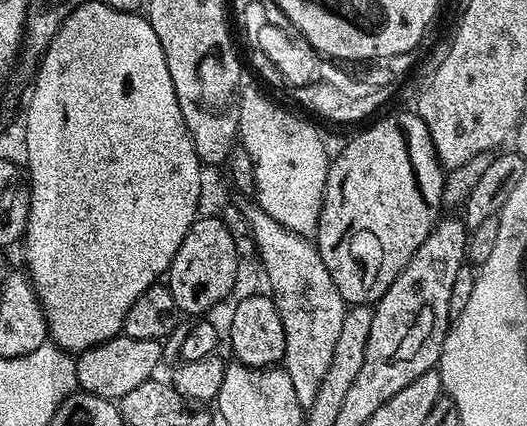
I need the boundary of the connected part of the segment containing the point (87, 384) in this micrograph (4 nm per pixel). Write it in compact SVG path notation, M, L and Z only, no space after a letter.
M120 333L107 343L98 343L96 347L78 352L75 359L78 390L102 399L123 399L125 393L133 393L137 385L149 381L158 372L155 370L164 362L162 347L162 342L158 339L138 339Z

